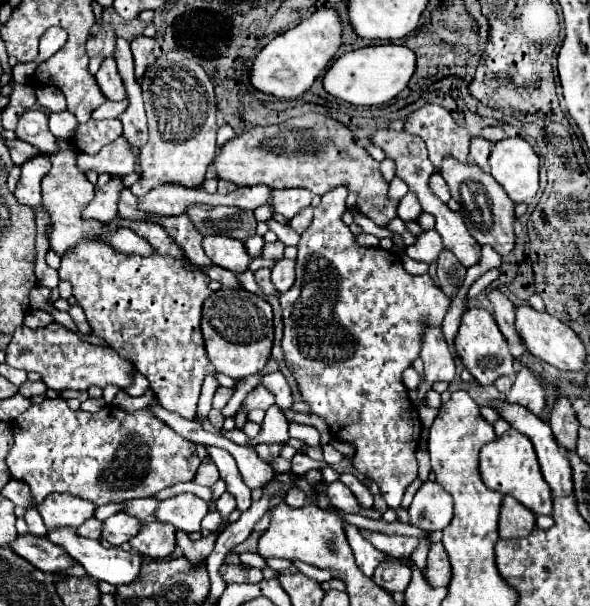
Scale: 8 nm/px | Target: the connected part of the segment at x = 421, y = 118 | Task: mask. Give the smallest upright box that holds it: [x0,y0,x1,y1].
[404,105,470,169]

